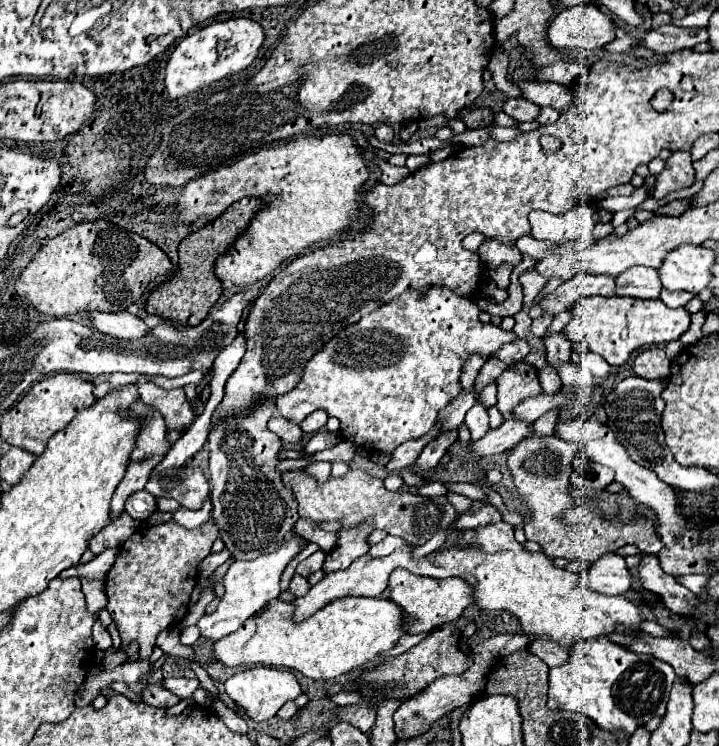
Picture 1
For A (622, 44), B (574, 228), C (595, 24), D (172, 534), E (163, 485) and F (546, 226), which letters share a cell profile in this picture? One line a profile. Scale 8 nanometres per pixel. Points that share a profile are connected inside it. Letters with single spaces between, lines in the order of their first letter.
A
B F
C
D
E

